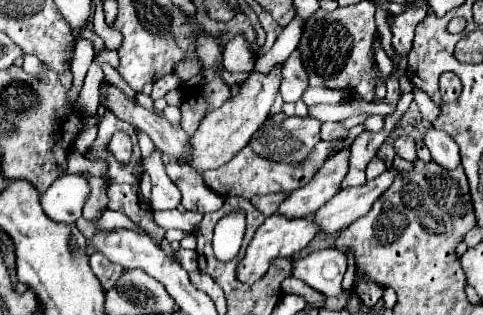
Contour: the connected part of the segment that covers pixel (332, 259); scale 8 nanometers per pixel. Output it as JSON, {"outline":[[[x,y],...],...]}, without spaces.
{"outline":[[[318,250],[306,258],[292,260],[292,276],[304,280],[326,296],[344,296],[342,276],[346,272],[346,256],[338,250]]]}

